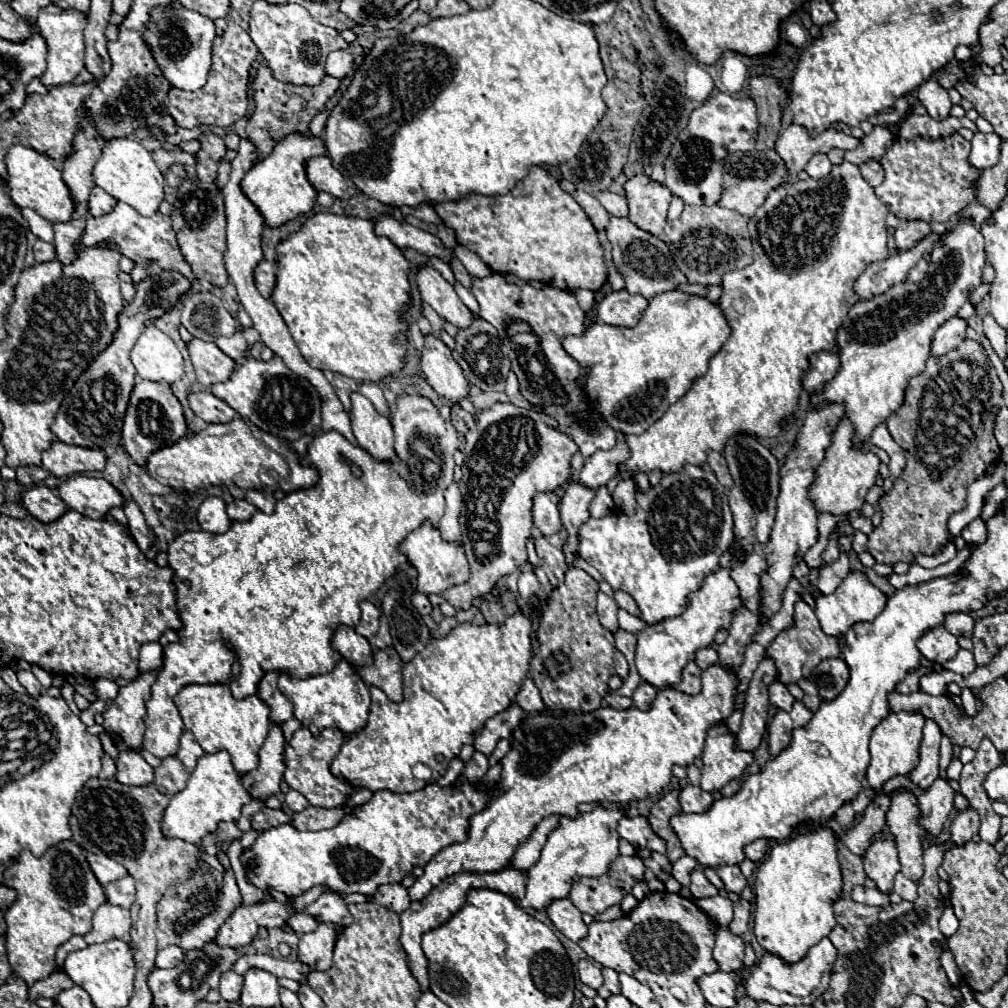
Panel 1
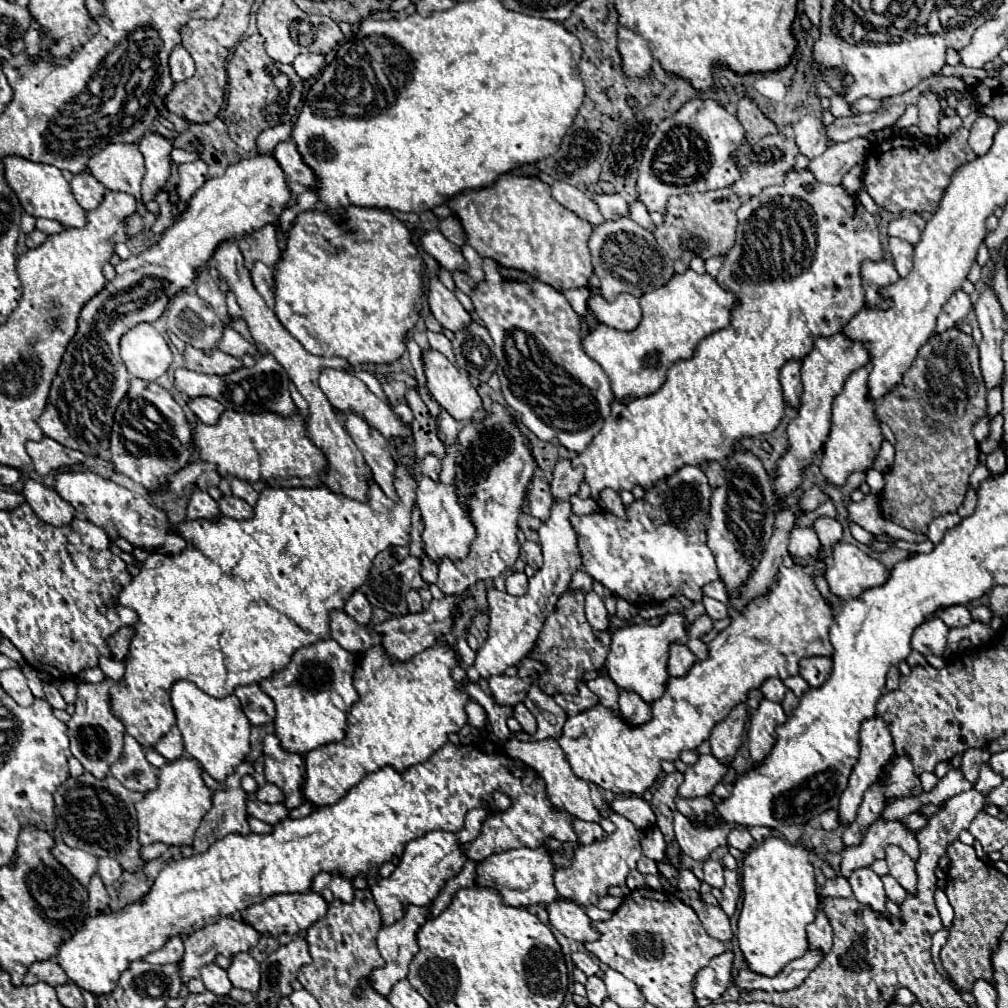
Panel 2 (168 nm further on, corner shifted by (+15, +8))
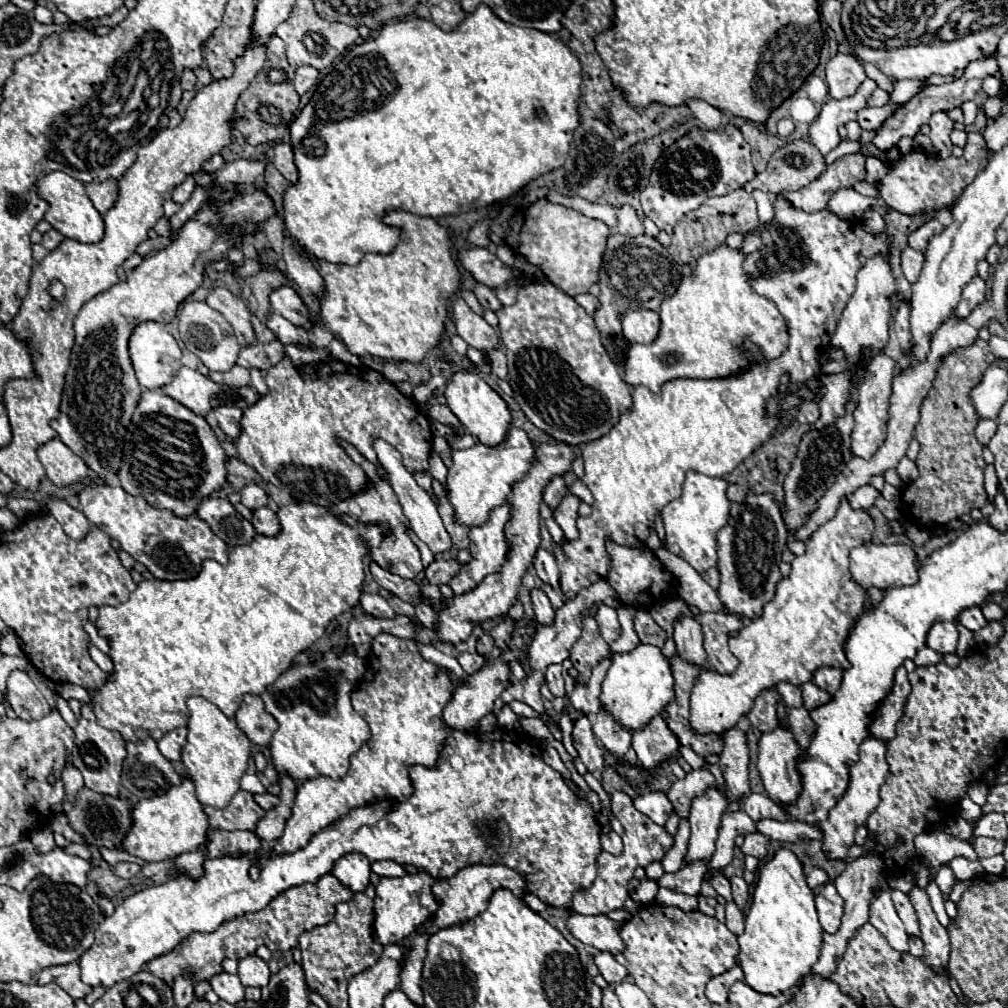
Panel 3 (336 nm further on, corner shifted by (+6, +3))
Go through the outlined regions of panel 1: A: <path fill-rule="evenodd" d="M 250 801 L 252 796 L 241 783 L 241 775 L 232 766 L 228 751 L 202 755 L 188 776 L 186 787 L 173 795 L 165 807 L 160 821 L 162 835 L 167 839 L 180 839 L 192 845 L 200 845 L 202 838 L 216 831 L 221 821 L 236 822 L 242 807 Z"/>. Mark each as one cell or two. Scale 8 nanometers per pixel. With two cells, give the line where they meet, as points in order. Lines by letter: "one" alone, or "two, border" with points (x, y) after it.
A: one

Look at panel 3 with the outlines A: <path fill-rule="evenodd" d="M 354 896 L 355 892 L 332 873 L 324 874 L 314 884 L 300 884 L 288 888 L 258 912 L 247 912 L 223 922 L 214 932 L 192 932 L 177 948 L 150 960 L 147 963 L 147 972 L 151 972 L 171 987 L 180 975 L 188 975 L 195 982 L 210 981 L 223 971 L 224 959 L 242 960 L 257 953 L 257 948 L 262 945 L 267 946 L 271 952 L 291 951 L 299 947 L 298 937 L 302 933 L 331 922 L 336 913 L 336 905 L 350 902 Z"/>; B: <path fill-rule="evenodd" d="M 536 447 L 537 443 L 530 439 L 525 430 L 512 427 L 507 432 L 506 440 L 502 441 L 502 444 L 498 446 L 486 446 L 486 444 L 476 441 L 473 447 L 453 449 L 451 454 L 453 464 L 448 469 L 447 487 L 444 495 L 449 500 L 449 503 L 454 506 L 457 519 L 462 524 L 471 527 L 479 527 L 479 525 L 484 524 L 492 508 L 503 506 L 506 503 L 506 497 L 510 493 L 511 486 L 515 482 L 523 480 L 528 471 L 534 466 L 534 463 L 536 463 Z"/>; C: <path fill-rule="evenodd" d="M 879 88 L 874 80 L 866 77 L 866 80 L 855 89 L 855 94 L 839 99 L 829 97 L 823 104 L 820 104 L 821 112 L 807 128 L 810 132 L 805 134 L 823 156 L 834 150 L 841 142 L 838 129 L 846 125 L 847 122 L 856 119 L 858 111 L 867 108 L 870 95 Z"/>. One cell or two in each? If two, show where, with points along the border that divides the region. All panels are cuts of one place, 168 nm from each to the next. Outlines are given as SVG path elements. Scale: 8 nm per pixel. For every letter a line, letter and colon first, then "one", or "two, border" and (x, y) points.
A: one
B: one
C: one

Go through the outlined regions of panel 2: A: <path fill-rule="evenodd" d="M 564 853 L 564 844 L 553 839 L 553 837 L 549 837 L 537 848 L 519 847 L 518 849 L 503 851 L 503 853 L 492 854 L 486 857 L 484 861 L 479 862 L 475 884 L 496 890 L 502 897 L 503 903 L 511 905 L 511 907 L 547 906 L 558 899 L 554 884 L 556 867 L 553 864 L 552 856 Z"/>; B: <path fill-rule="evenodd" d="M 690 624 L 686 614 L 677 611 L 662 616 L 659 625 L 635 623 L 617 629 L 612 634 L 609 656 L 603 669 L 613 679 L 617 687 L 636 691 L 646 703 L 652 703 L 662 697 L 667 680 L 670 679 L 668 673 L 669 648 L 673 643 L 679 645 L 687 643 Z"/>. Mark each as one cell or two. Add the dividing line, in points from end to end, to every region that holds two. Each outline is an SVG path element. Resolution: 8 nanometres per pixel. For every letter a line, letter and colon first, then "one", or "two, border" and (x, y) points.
A: one
B: one

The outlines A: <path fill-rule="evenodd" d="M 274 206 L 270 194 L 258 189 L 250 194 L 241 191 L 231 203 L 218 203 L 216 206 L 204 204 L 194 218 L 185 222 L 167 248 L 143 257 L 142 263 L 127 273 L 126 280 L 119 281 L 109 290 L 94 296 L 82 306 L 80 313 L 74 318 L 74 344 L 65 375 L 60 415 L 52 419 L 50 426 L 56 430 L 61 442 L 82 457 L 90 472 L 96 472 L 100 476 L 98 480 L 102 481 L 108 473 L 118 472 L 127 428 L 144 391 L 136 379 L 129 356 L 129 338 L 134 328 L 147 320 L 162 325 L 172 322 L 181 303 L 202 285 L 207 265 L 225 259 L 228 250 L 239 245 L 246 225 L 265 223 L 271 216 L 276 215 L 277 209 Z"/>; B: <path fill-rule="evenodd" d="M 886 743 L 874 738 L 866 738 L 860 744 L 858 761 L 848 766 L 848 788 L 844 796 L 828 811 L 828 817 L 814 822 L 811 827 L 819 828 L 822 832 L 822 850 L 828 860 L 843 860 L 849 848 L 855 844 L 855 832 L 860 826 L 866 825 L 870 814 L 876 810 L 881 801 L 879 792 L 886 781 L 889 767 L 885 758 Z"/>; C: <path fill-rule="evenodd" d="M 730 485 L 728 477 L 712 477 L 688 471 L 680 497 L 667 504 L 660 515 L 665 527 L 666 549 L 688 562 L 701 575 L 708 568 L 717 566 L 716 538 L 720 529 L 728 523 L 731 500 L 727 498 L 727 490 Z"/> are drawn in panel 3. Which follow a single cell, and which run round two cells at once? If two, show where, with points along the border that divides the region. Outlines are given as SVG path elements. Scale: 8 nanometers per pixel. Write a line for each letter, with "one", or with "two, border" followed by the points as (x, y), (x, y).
A: one
B: one
C: one

